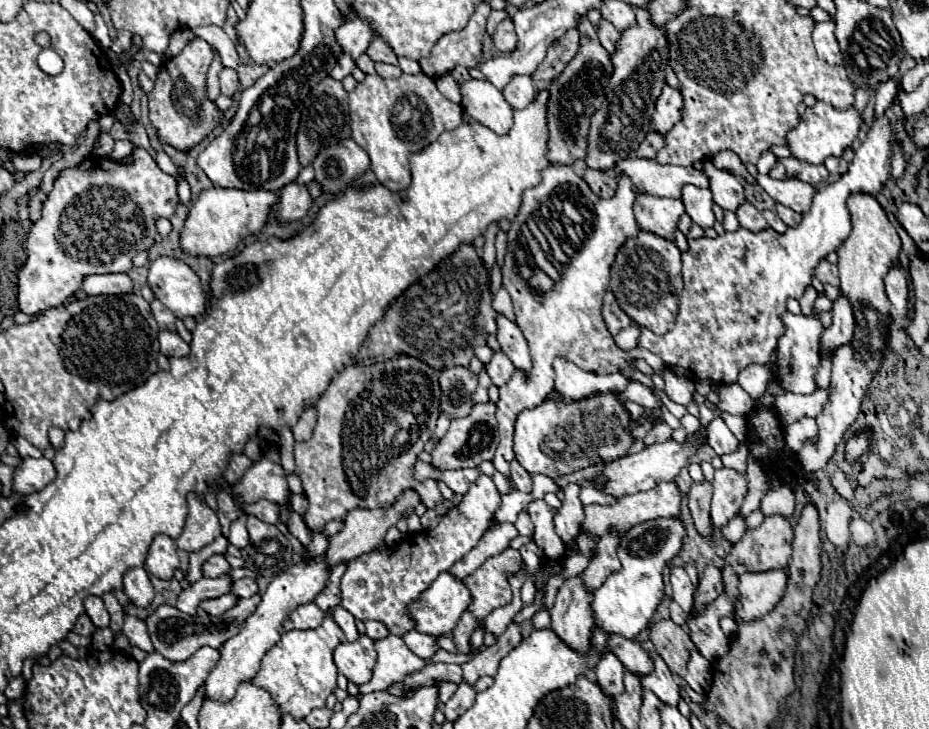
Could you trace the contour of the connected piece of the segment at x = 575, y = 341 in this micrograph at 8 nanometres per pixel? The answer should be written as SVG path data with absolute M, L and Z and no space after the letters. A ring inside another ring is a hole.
M547 166L543 170L543 180L539 186L525 192L523 202L523 218L539 220L547 226L547 232L551 234L551 206L561 214L561 218L555 220L553 226L563 226L561 234L561 248L567 256L567 264L563 266L561 280L555 282L551 292L533 292L527 284L527 280L519 272L519 262L515 256L515 238L521 232L519 220L515 220L513 228L507 232L509 246L505 254L505 266L503 266L503 286L511 294L513 306L515 306L515 320L521 328L529 350L533 368L531 372L523 374L517 370L517 374L511 376L511 380L499 388L499 402L497 402L497 422L499 422L499 436L501 442L497 446L493 466L503 476L509 476L509 462L515 458L513 454L513 424L521 410L537 406L555 384L555 374L551 372L551 362L555 356L565 356L573 364L577 364L585 372L593 372L599 376L607 376L613 372L621 372L625 368L633 368L633 359L643 358L655 372L665 369L665 363L657 355L645 348L623 350L615 344L613 336L609 334L601 308L603 308L603 294L609 286L609 268L615 260L615 254L619 246L629 238L635 236L639 226L633 216L633 202L637 198L639 190L633 188L631 180L621 176L617 192L611 200L603 200L591 192L587 182L579 178L571 166ZM531 214L531 216L527 216ZM515 230L515 234L513 234Z

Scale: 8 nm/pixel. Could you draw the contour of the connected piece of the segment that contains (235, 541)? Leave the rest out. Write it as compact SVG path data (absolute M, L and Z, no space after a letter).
M243 514L243 518L239 518L237 522L231 524L231 534L229 534L229 540L235 548L245 548L249 544L249 534L247 534L247 528L245 528L245 518L247 514Z

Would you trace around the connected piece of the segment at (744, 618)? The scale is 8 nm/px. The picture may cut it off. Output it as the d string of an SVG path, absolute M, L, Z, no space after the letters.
M769 570L739 576L739 598L735 600L733 618L737 622L753 622L775 608L785 592L785 570Z

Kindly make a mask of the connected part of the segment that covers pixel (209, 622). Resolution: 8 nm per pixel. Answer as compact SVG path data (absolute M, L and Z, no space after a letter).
M259 594L247 598L247 600L239 600L231 610L227 610L223 616L213 618L207 614L197 614L197 616L189 616L173 606L159 606L153 614L147 616L147 628L153 640L153 646L159 654L163 654L165 658L173 660L173 662L181 662L185 658L189 658L195 650L199 650L201 646L213 646L219 648L223 646L225 640L233 638L241 628L243 622L255 612L255 606L259 606Z

